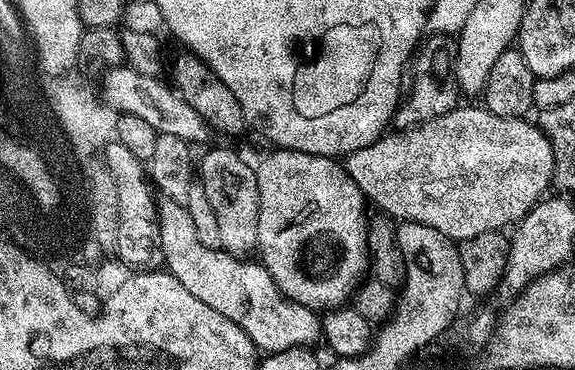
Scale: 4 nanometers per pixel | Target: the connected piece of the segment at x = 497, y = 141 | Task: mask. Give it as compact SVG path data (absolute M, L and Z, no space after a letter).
M457 106L453 110L449 110L449 114L441 114L437 118L425 121L424 124L415 124L412 128L388 131L380 136L379 139L374 140L373 143L356 147L345 160L347 171L355 177L356 182L363 189L364 197L367 197L373 204L375 202L380 210L383 211L380 213L386 214L399 222L413 220L427 226L433 226L437 230L441 230L450 240L456 242L475 238L477 234L497 232L506 229L506 224L512 223L511 225L514 225L522 220L527 215L527 211L544 199L546 192L543 191L549 186L552 187L555 174L555 159L553 158L553 150L551 149L549 138L544 134L542 128L536 126L532 121L531 125L530 119L517 116L513 118L498 116L493 114L486 106L478 106L479 108L463 107Z

